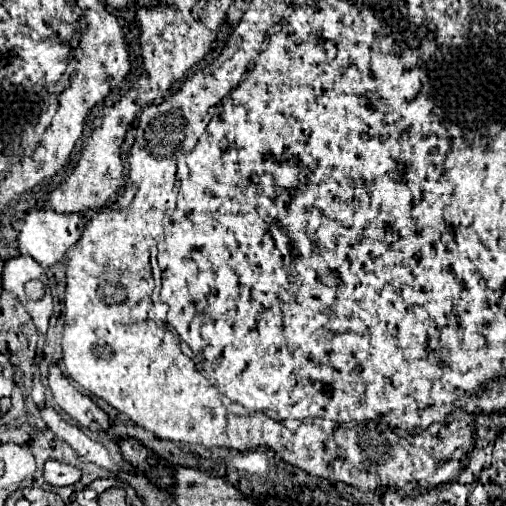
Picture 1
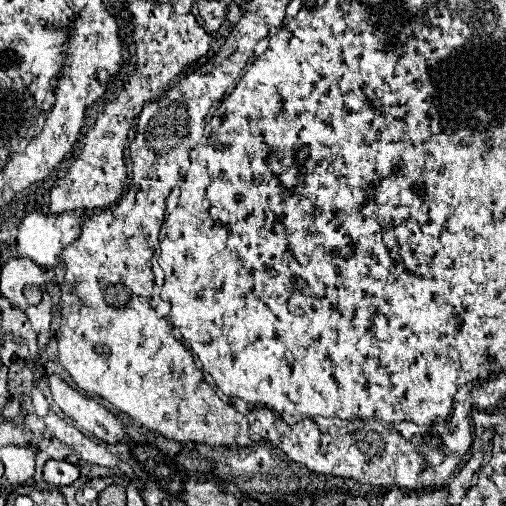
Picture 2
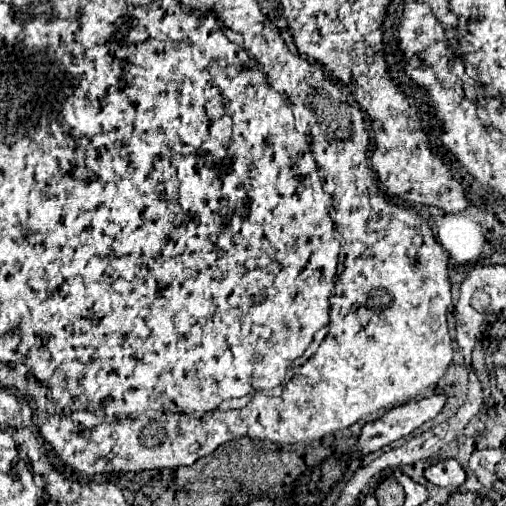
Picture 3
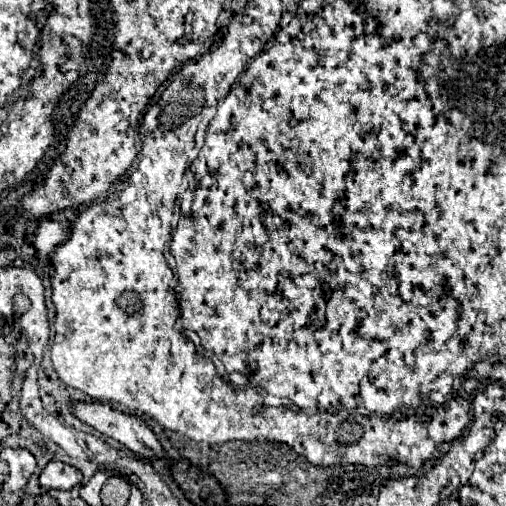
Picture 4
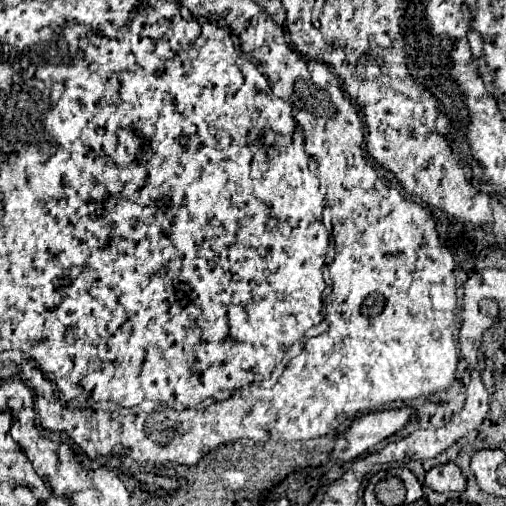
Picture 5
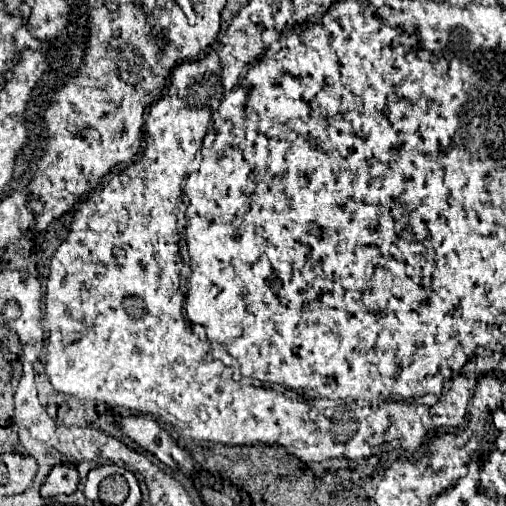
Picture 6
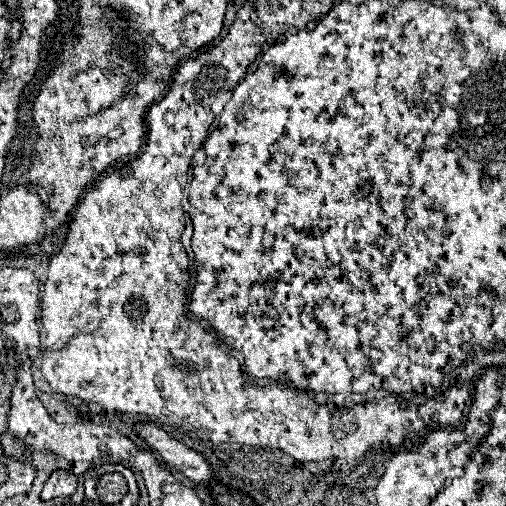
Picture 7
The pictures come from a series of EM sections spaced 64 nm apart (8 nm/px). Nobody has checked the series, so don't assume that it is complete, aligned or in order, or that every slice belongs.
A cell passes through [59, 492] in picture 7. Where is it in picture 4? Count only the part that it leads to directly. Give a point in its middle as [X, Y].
[57, 475]

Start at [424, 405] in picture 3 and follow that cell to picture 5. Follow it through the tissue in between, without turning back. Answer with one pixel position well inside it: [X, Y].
[365, 432]

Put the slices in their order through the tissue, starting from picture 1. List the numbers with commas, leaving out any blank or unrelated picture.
1, 2, 3, 4, 5, 6, 7

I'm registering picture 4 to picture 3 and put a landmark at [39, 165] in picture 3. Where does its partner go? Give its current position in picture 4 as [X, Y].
[466, 165]

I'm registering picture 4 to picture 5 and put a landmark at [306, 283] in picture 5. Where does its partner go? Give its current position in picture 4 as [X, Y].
[199, 283]

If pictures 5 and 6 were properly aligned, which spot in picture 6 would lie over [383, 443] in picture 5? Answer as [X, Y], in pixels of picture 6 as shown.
[122, 443]

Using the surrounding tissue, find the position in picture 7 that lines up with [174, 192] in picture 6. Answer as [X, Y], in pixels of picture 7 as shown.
[174, 192]

